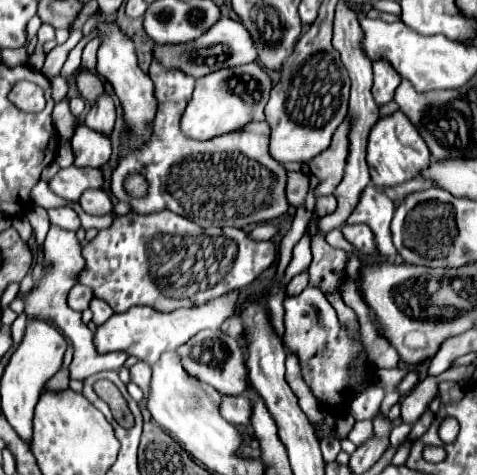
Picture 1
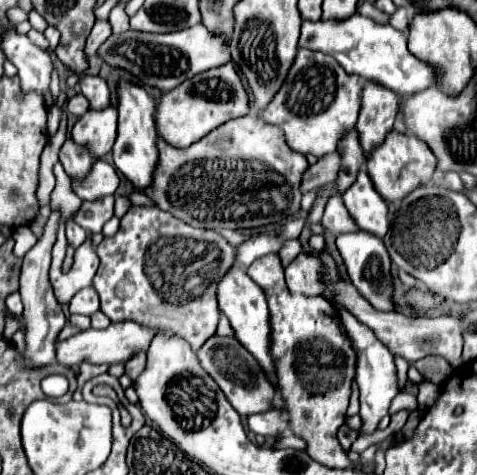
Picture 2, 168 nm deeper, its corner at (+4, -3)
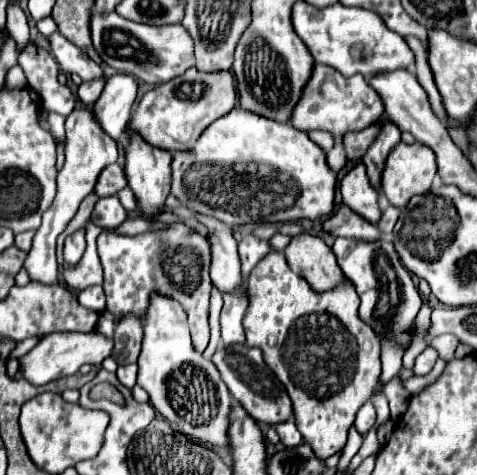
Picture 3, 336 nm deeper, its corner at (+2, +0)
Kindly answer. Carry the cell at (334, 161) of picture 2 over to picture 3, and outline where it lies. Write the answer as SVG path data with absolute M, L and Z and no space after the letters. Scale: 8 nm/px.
M374 123L362 131L346 133L344 135L344 151L346 151L348 161L360 161L362 155L366 153L366 149L370 147L370 143L374 141L374 137L378 135L378 131L380 131L380 125Z

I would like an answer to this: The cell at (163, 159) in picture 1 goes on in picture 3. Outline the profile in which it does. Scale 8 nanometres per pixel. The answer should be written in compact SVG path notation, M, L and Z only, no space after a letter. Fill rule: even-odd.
M234 107L230 113L226 113L224 117L216 119L202 135L200 139L196 141L196 147L190 149L190 151L176 151L174 153L174 159L172 159L172 189L170 193L184 205L188 207L190 211L194 213L200 213L200 215L210 215L222 223L226 223L228 227L234 227L234 225L248 225L248 223L284 223L284 221L296 221L296 219L318 219L322 215L330 215L332 213L332 207L334 207L334 183L336 183L336 173L332 173L326 165L326 155L324 151L310 141L308 133L304 131L298 131L294 129L290 123L278 123L278 121L270 121L270 119L264 119L262 115L256 115L252 111L246 111L242 107ZM230 167L236 167L240 169L242 173L242 183L234 183L230 179Z

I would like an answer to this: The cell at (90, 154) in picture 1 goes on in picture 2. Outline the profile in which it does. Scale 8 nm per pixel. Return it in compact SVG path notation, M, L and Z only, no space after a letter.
M106 106L104 110L88 110L72 128L72 140L88 146L88 150L102 158L106 156L116 140L116 122L118 110L116 106Z

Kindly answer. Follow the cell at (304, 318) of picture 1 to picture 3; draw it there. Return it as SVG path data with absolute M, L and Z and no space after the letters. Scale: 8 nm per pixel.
M272 251L262 259L248 277L248 313L244 317L244 331L248 347L258 347L264 353L266 365L274 371L286 387L292 407L294 423L304 441L314 449L318 459L328 459L342 451L348 437L348 427L354 423L358 409L370 399L374 383L380 377L380 339L358 317L358 295L350 281L330 293L314 293L308 285L294 285L290 267L282 251Z

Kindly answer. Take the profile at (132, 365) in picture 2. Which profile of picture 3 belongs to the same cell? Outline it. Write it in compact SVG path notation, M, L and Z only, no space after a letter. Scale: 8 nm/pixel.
M134 315L118 321L114 331L114 359L118 365L136 363L142 351L142 323Z

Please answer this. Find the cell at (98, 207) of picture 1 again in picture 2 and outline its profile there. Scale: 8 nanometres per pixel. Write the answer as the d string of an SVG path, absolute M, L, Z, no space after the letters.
M104 196L100 200L94 202L82 202L78 214L76 214L76 222L92 232L98 234L102 232L102 226L114 216L114 196Z

